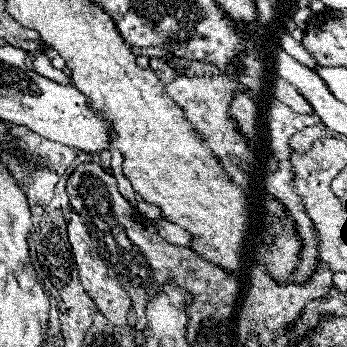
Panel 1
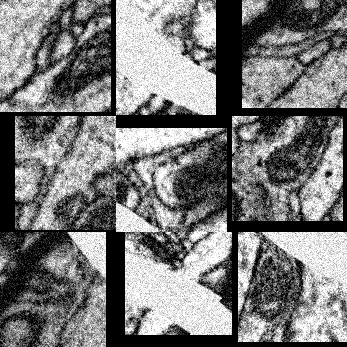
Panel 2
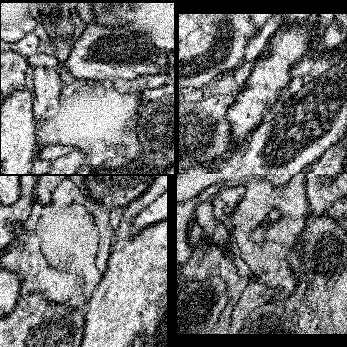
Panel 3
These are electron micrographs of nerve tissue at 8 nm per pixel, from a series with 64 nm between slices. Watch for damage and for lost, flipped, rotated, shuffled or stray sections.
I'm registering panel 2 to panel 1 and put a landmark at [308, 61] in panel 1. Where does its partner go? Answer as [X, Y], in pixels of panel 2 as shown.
[149, 327]

